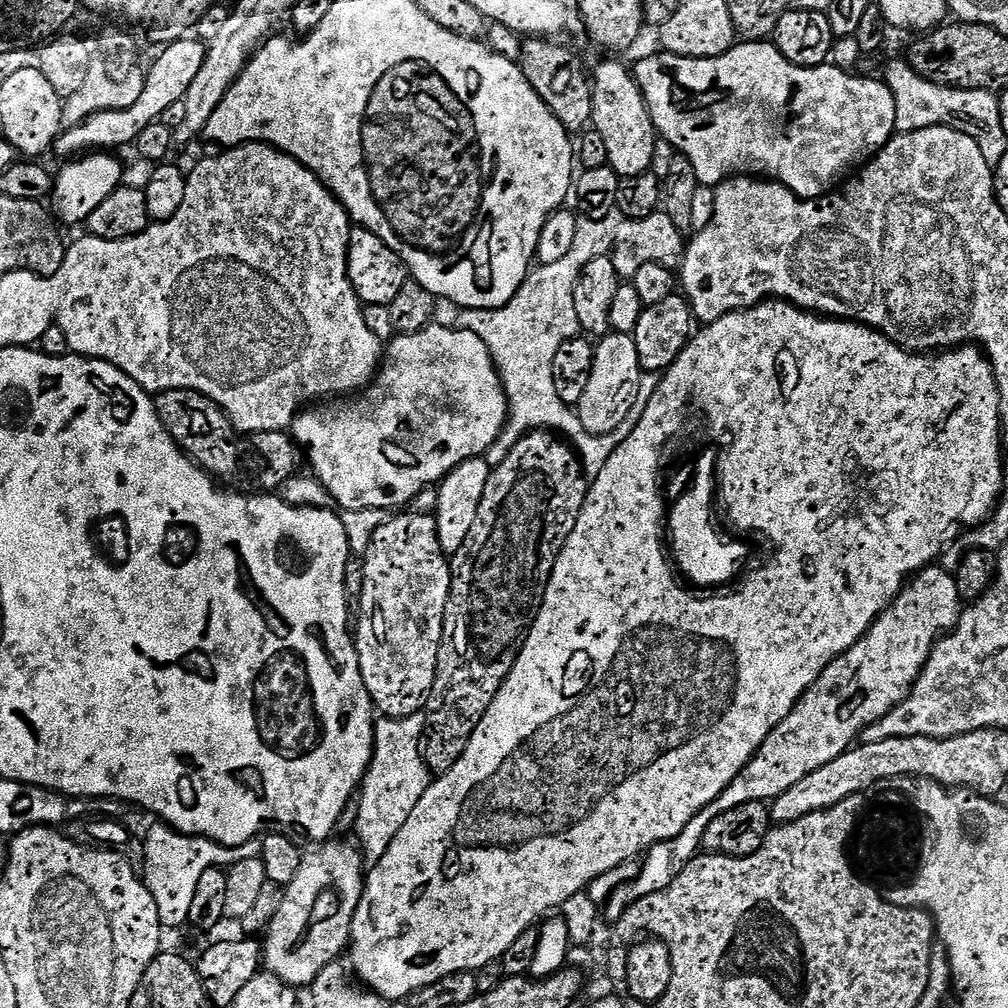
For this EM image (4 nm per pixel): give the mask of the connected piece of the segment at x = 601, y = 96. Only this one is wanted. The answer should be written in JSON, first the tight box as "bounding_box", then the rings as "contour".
{"bounding_box":[591,60,658,177],"contour":[[[612,60],[598,65],[596,76],[594,72],[591,127],[602,134],[602,142],[606,142],[608,155],[607,167],[613,168],[617,176],[635,177],[651,169],[658,139],[656,127],[648,113],[644,95],[636,84],[635,75]]]}

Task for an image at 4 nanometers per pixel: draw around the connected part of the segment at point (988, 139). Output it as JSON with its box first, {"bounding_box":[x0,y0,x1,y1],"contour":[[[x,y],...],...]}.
{"bounding_box":[886,58,1006,145],"contour":[[[900,58],[892,64],[892,69],[886,75],[886,83],[892,89],[892,95],[895,96],[897,105],[912,104],[916,96],[924,96],[921,104],[916,104],[912,108],[913,129],[930,128],[936,126],[960,126],[963,125],[964,116],[960,111],[965,108],[972,112],[977,108],[980,111],[980,129],[975,129],[974,135],[981,145],[996,144],[1003,136],[1006,136],[1005,129],[1000,127],[1000,101],[991,91],[984,90],[979,93],[980,101],[975,104],[977,93],[972,90],[960,90],[955,88],[946,88],[943,84],[932,84],[928,80],[923,80],[912,68],[909,68],[907,59]]]}

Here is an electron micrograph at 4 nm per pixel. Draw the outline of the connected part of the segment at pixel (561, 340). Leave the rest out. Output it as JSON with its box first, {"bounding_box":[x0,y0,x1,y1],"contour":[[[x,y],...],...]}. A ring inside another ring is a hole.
{"bounding_box":[467,238,594,441],"contour":[[[584,238],[577,239],[570,254],[566,254],[566,258],[558,262],[540,264],[535,270],[529,272],[518,294],[514,294],[514,298],[510,298],[506,306],[498,309],[474,308],[467,313],[467,331],[478,334],[478,338],[482,338],[496,364],[496,370],[504,384],[504,395],[508,398],[511,419],[525,424],[525,429],[528,430],[544,430],[544,420],[548,420],[548,429],[551,424],[560,424],[556,432],[562,434],[565,428],[568,428],[563,435],[569,441],[587,441],[589,434],[582,426],[579,415],[569,405],[565,404],[560,408],[563,404],[562,398],[558,398],[558,390],[554,390],[554,354],[558,354],[558,350],[566,341],[577,339],[581,331],[578,313],[574,310],[574,286],[578,282],[580,271],[586,266],[588,260],[593,259],[593,256],[594,251],[592,252],[591,246],[584,241]]]}

